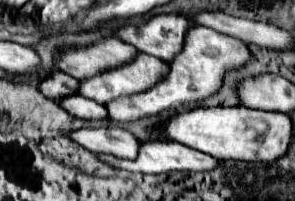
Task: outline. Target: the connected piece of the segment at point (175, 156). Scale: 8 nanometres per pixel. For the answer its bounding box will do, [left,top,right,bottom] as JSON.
[96,140,216,174]

